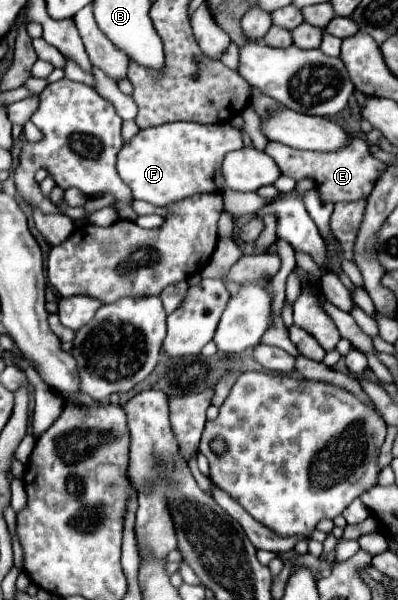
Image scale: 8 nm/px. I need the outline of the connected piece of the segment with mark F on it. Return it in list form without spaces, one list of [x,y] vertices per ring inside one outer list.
[[[164,123],[142,129],[130,143],[122,147],[118,153],[118,173],[132,189],[134,199],[166,207],[192,195],[220,193],[224,187],[224,177],[220,171],[222,159],[226,153],[242,147],[242,131],[234,129],[230,123]]]

